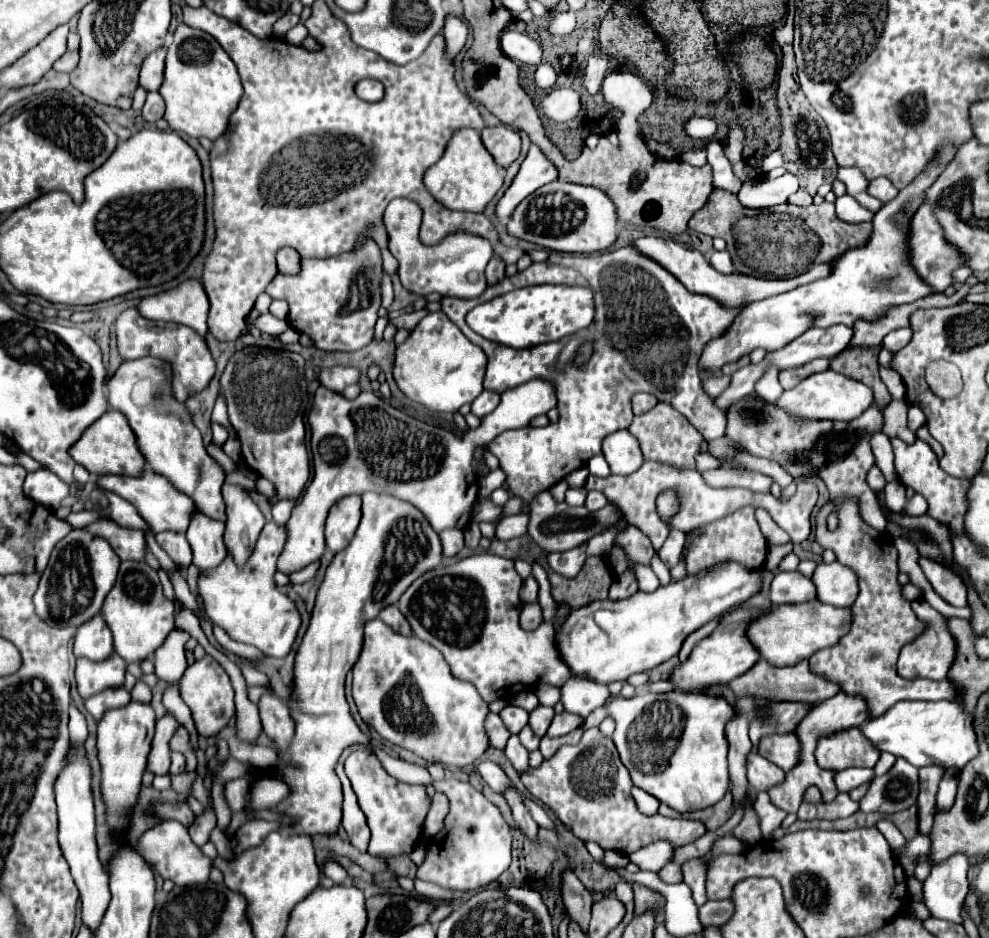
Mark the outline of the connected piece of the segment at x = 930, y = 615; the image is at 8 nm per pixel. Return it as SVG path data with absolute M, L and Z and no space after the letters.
M913 600L911 608L915 612L915 616L927 624L927 628L913 640L907 642L901 652L899 652L899 662L897 662L897 674L905 680L913 680L913 678L929 678L929 680L941 680L947 676L953 658L955 658L955 642L951 638L951 634L945 630L945 618L941 618L941 614L931 608L925 600Z

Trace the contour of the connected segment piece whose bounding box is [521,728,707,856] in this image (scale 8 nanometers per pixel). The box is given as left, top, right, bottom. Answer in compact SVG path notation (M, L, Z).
M599 728L585 730L577 746L561 746L539 768L529 768L521 776L529 794L549 806L555 816L583 842L595 842L603 850L619 850L633 854L635 850L657 842L669 840L673 846L685 846L705 834L705 824L697 820L675 820L659 814L641 814L631 798L631 778L621 764L617 748L611 738L601 736Z

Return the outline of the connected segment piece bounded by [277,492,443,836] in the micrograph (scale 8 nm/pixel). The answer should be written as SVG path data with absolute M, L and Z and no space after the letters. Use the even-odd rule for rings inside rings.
M365 492L361 498L363 518L359 528L349 546L337 552L327 566L311 612L309 630L295 656L291 716L297 722L297 732L287 750L279 752L281 762L287 764L283 768L283 780L291 786L291 794L277 810L293 818L291 828L281 830L283 834L331 834L341 824L343 794L335 764L347 746L369 744L369 738L351 718L343 692L345 676L357 662L363 646L363 626L377 618L385 606L393 606L415 578L437 568L443 558L437 532L413 504L377 492ZM405 526L413 532L411 542L415 544L403 550L405 554L401 554L399 562L397 546L403 540ZM357 602L359 614L363 616L357 616Z

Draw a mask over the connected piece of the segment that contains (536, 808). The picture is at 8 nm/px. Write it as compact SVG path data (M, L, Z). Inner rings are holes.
M521 796L521 798L523 798L523 802L525 802L529 814L533 816L533 820L535 820L539 826L543 826L543 828L551 828L551 830L553 830L553 822L551 822L549 816L545 814L545 810L543 810L539 804L535 804L531 798L525 798L525 796Z

